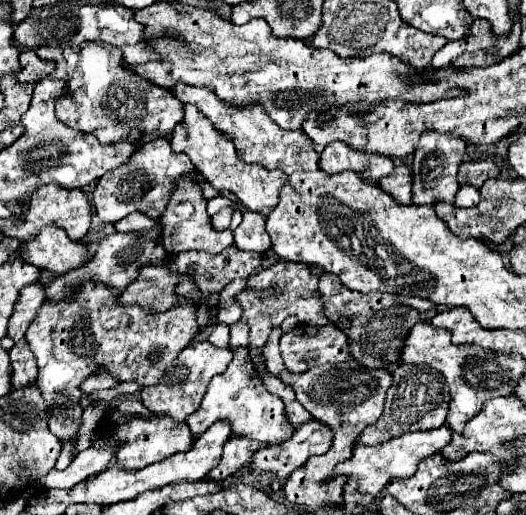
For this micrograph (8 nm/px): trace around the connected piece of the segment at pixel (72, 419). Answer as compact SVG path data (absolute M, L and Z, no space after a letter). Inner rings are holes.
M79 280L79 284L75 284L75 292L79 292L75 300L45 300L25 334L39 366L37 386L49 404L49 430L59 440L73 438L81 424L83 410L79 406L79 398L83 392L79 390L79 384L87 376L105 368L119 380L153 386L163 376L165 366L169 366L199 332L199 324L195 320L195 308L199 308L201 300L197 284L179 284L179 296L191 296L195 304L175 304L175 308L169 308L167 312L119 308L119 304L115 304L115 296L119 296L119 292L105 284L95 284L95 280ZM153 348L159 348L161 352L157 354L157 364L149 360L149 352Z

